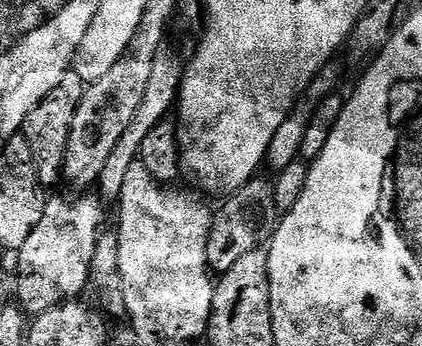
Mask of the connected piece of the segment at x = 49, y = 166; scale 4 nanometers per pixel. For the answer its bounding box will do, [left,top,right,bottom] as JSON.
[22,69,85,189]

